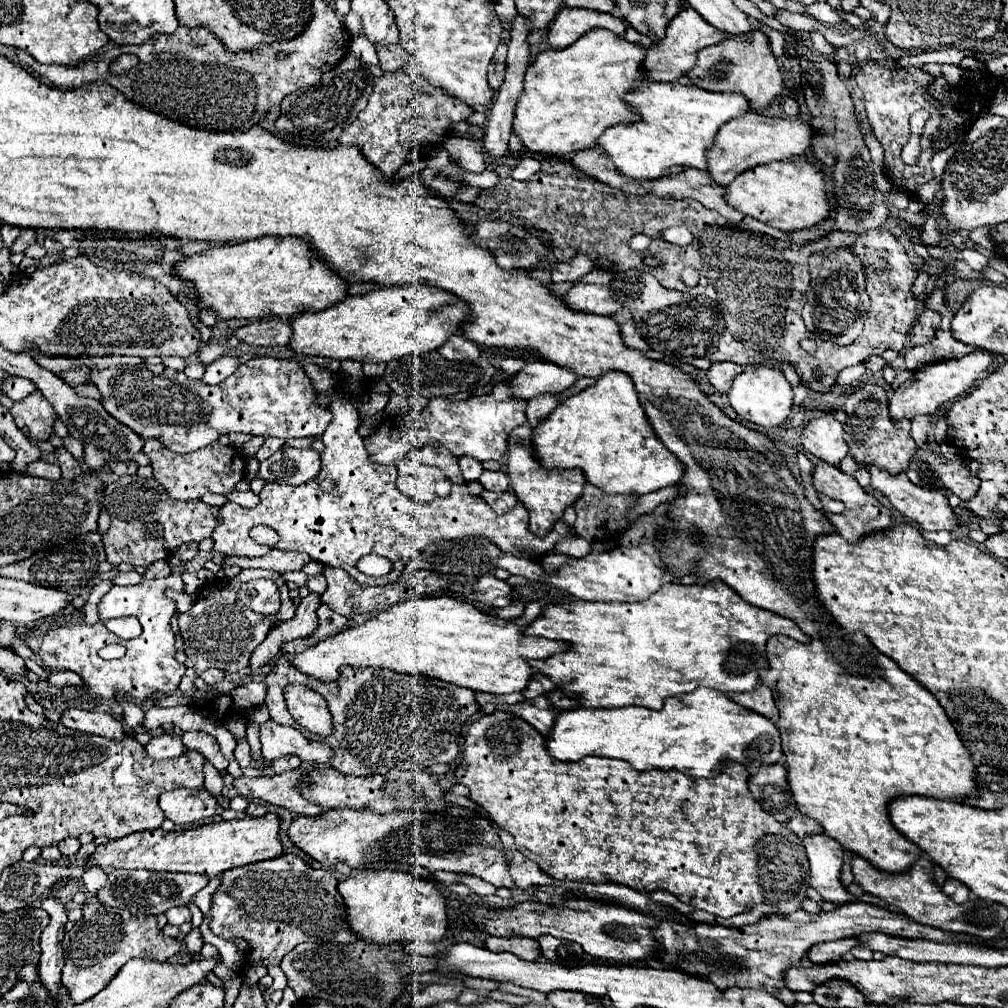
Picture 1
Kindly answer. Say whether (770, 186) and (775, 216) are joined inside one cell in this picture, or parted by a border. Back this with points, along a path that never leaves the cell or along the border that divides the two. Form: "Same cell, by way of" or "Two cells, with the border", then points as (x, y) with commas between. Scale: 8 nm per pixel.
Same cell, by way of (774, 201)

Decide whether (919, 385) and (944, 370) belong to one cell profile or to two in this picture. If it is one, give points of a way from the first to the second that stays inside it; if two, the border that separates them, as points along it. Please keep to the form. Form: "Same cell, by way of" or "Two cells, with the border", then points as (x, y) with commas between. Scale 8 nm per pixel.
Same cell, by way of (931, 379)

